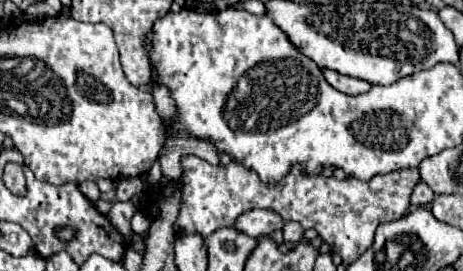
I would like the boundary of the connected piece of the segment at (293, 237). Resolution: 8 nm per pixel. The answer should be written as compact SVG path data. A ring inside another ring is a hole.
M287 222L285 228L283 228L283 238L285 238L285 242L297 244L297 242L303 240L303 234L305 234L305 230L303 230L303 226L297 224L297 222Z

